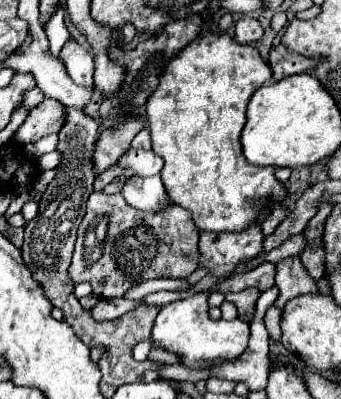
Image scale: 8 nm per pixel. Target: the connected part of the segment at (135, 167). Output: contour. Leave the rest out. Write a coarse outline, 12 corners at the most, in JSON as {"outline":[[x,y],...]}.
{"outline":[[129,148],[111,170],[155,176],[163,160],[153,150]]}

